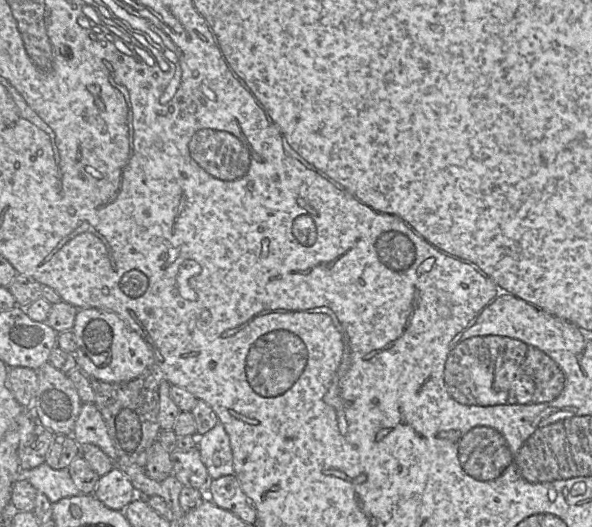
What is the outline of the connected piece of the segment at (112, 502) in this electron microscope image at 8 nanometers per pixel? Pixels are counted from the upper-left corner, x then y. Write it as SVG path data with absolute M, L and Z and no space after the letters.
M117 466L99 478L92 494L105 506L116 511L124 511L138 496L129 478Z

